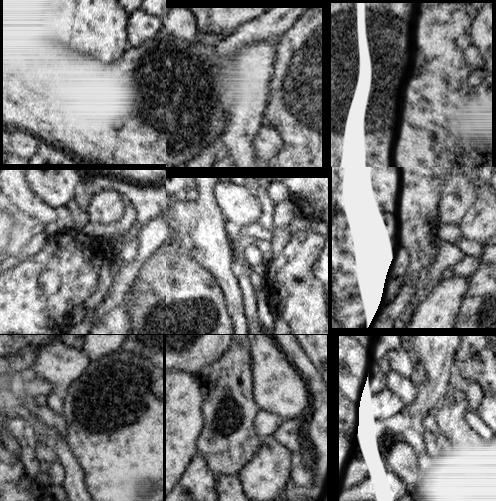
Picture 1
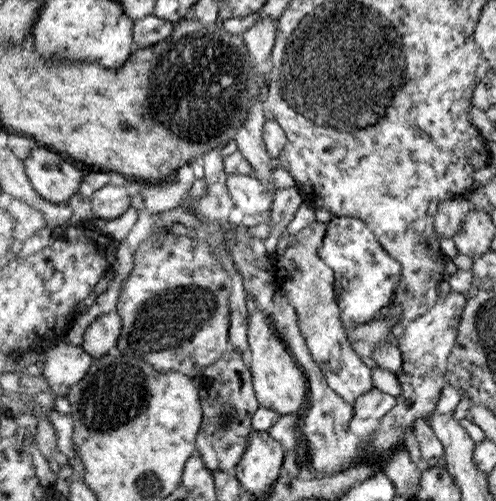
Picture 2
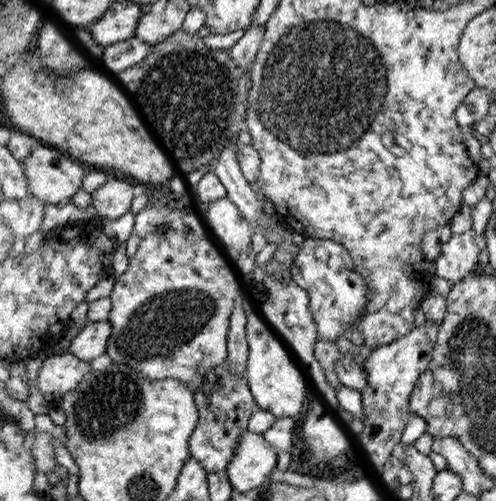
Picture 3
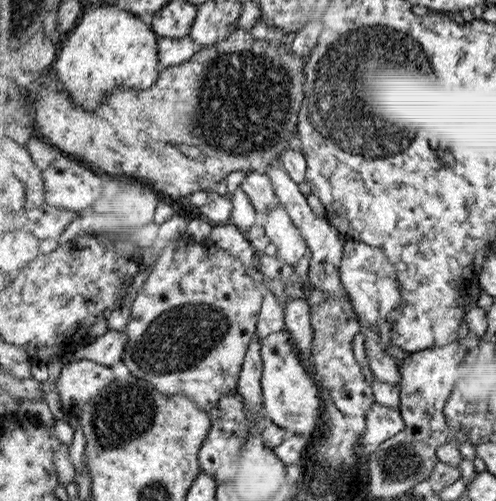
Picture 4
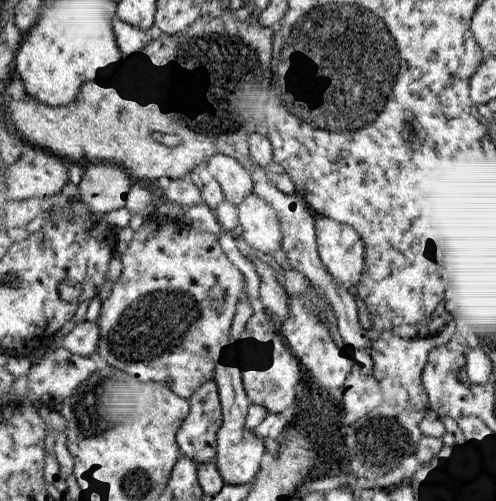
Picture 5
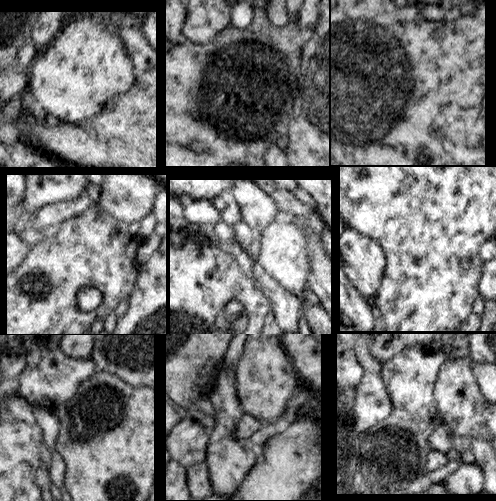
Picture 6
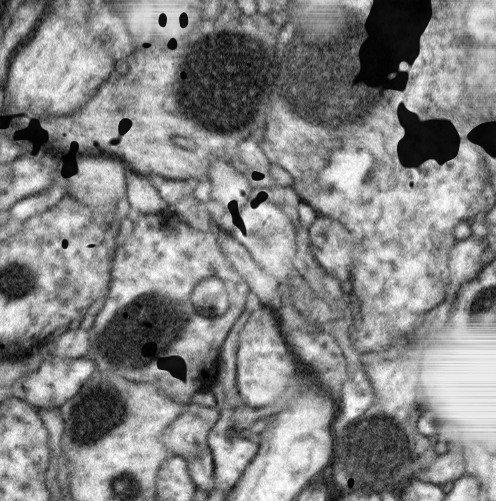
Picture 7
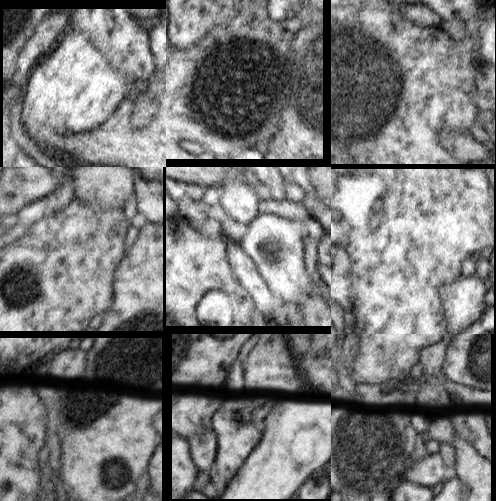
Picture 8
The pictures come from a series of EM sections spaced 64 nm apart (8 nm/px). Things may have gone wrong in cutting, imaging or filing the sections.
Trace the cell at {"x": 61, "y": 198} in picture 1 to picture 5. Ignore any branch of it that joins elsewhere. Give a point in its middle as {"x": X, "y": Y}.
{"x": 37, "y": 176}

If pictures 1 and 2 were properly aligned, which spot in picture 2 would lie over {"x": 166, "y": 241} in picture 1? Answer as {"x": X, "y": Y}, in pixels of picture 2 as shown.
{"x": 171, "y": 228}

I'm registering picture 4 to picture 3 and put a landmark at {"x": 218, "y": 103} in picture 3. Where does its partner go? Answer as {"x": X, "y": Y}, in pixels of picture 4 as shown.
{"x": 269, "y": 103}

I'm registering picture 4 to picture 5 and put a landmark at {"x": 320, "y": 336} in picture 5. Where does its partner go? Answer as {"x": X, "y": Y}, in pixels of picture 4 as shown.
{"x": 340, "y": 359}

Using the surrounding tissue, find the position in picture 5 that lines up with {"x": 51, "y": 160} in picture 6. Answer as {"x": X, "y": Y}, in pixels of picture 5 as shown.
{"x": 38, "y": 150}

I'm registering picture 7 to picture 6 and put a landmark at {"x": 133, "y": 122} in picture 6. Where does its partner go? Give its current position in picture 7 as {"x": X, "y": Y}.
{"x": 117, "y": 107}

